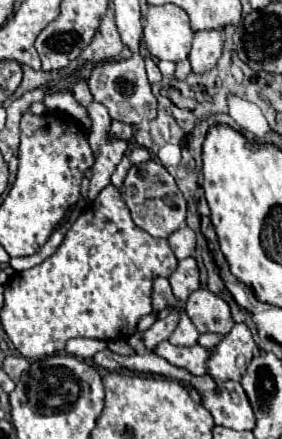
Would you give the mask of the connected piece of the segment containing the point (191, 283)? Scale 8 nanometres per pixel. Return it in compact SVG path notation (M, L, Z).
M194 257L182 259L178 263L178 269L170 275L170 285L172 285L174 297L182 303L190 297L190 293L194 293L200 287L200 271Z

